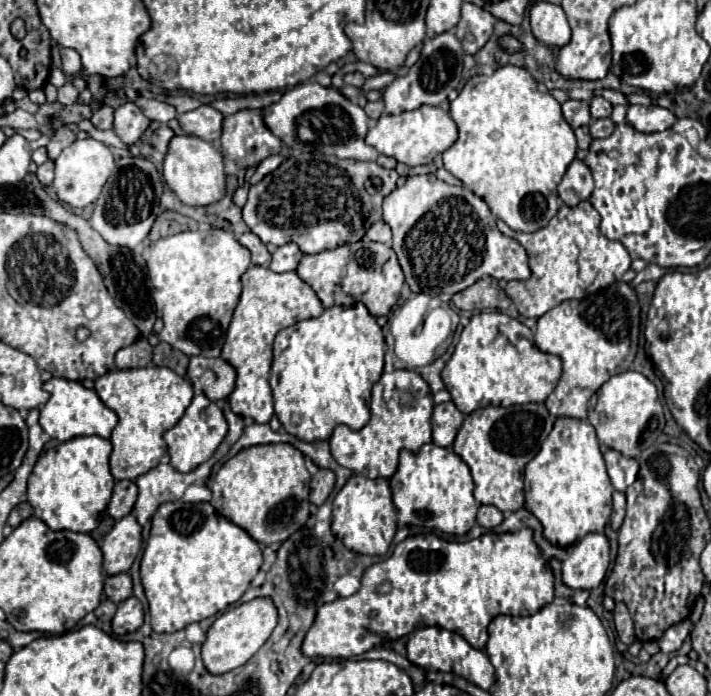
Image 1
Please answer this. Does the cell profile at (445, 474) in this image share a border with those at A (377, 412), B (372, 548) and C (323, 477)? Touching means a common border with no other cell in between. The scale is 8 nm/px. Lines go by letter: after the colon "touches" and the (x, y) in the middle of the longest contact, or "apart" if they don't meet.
A: touches (408, 450)
B: touches (394, 505)
C: apart

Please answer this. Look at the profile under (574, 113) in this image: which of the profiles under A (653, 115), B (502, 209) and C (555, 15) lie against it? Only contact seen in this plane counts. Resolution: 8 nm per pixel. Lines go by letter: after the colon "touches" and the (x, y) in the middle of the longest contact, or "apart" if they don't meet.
A: apart
B: touches (564, 118)
C: apart

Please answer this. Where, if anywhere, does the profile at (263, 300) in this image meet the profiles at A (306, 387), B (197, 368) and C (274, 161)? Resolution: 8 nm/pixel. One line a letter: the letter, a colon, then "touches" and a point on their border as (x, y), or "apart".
A: touches (272, 349)
B: touches (235, 374)
C: apart

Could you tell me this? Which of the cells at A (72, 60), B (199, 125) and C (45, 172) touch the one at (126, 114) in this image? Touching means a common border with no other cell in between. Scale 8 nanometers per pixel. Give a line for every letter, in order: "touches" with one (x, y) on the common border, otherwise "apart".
A: apart
B: apart
C: apart

